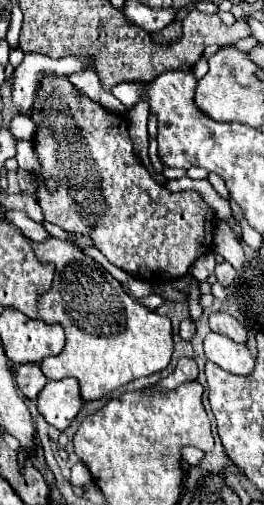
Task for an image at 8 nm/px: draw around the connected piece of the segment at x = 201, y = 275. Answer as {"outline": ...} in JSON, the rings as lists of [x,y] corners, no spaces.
{"outline":[[[206,253],[206,255],[202,255],[202,257],[198,257],[194,263],[192,263],[192,267],[190,267],[190,275],[196,279],[196,281],[200,281],[200,283],[204,283],[212,273],[214,273],[214,255],[212,253]]]}

